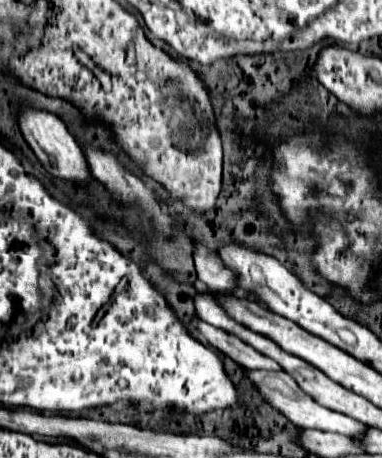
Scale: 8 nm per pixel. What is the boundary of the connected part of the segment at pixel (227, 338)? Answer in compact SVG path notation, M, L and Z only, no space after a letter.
M192 318L192 326L208 340L210 346L214 346L218 352L226 354L228 358L232 358L236 364L244 366L244 368L260 368L260 370L282 370L274 360L262 356L260 352L256 352L252 346L244 344L240 338L220 330L220 328L214 328L198 318Z

